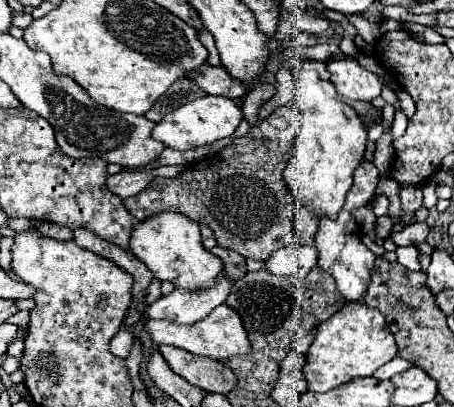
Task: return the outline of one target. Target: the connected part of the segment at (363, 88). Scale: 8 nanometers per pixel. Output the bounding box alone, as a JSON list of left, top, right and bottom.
[326,58,382,102]

